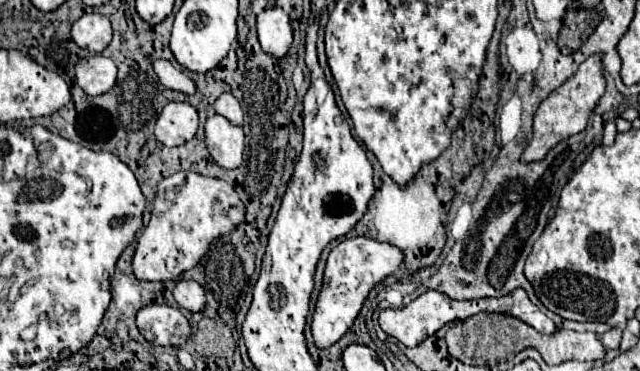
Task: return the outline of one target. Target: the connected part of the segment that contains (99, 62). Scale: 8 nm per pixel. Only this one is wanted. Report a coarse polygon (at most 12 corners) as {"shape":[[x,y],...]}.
{"shape":[[94,54],[76,62],[76,84],[88,94],[108,92],[116,64]]}

